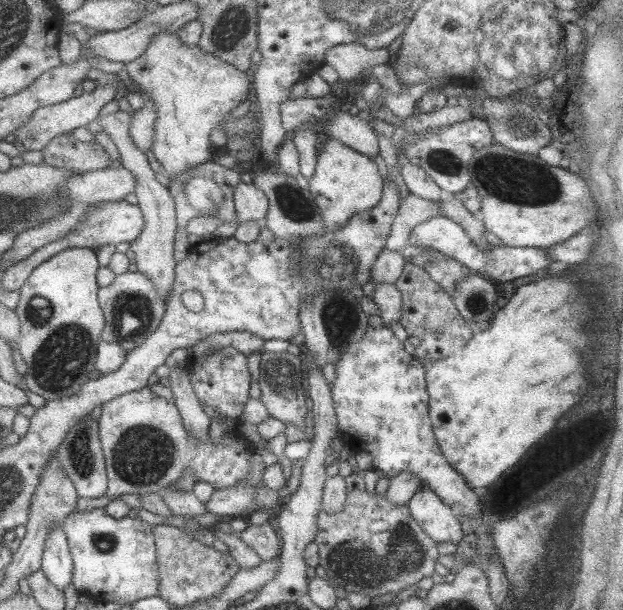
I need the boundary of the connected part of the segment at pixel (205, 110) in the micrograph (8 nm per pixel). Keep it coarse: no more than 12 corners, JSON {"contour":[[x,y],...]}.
{"contour":[[164,29],[128,64],[157,104],[170,181],[209,161],[209,131],[250,74]]}

